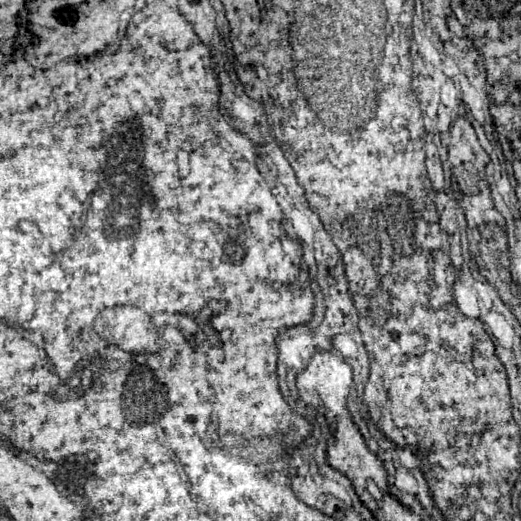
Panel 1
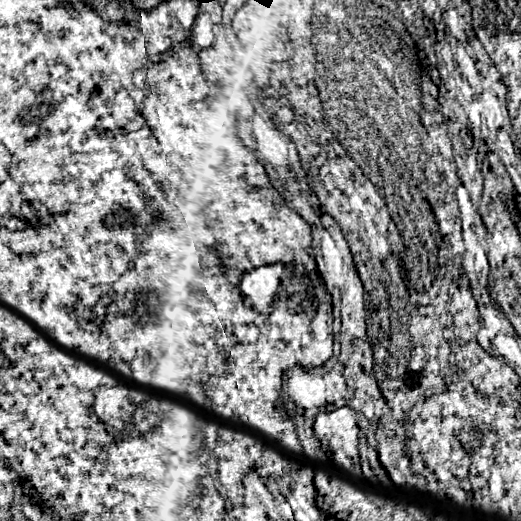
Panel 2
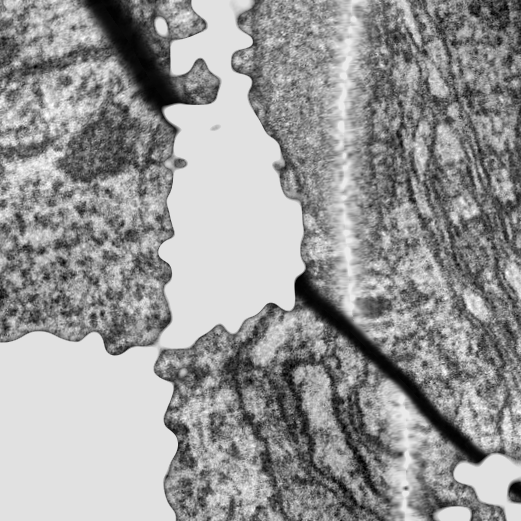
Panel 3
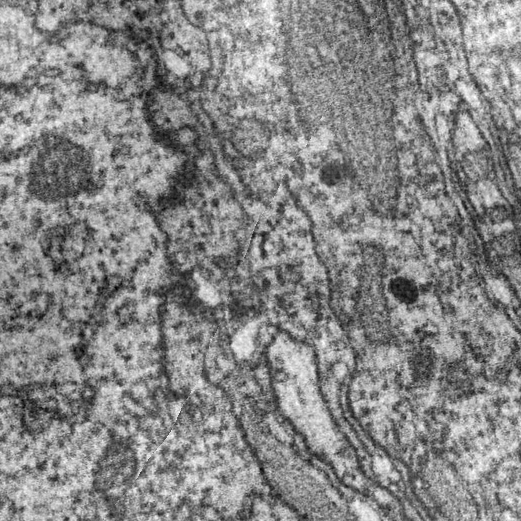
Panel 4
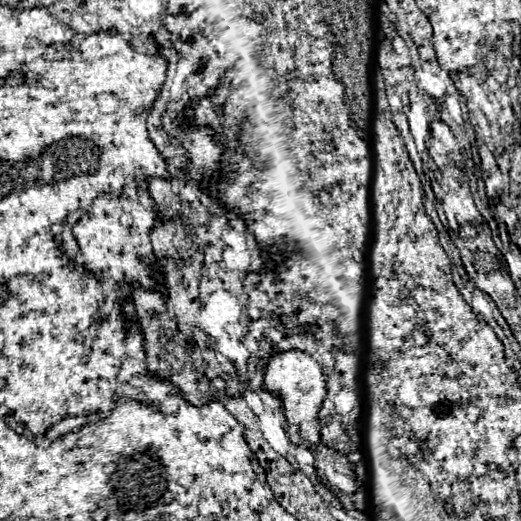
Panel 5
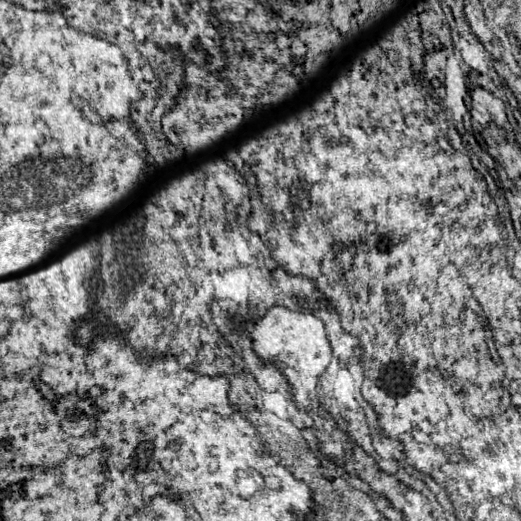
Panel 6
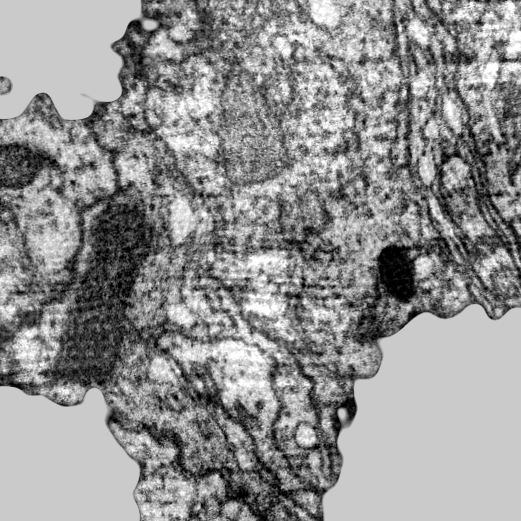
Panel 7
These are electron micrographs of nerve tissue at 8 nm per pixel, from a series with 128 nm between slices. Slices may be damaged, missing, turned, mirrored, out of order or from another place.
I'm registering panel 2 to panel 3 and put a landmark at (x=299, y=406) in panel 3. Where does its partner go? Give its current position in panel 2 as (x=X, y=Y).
(x=310, y=446)

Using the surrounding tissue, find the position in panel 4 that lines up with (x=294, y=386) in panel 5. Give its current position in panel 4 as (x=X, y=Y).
(x=284, y=361)

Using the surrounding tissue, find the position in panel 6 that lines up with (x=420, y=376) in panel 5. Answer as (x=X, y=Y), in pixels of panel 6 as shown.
(x=463, y=350)

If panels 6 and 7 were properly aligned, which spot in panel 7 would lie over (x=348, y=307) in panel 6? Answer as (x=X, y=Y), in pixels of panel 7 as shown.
(x=312, y=350)

